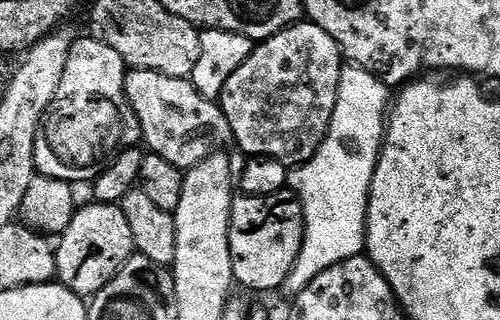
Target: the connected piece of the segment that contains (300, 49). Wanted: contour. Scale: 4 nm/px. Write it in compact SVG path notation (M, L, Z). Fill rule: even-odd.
M313 26L298 27L284 28L274 36L255 43L245 62L232 74L232 78L228 78L228 82L224 82L216 101L230 127L229 135L246 158L265 158L287 166L301 166L309 162L326 138L326 129L338 105L342 68L326 33Z

